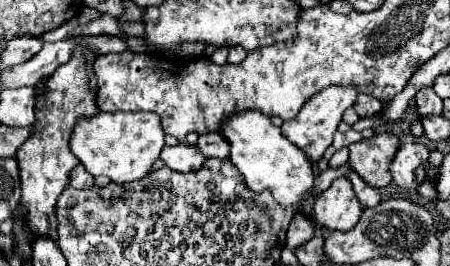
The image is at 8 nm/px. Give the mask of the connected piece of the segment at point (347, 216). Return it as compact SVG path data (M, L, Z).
M339 177L333 185L319 193L313 205L315 221L329 231L349 231L357 225L363 207L347 177Z

